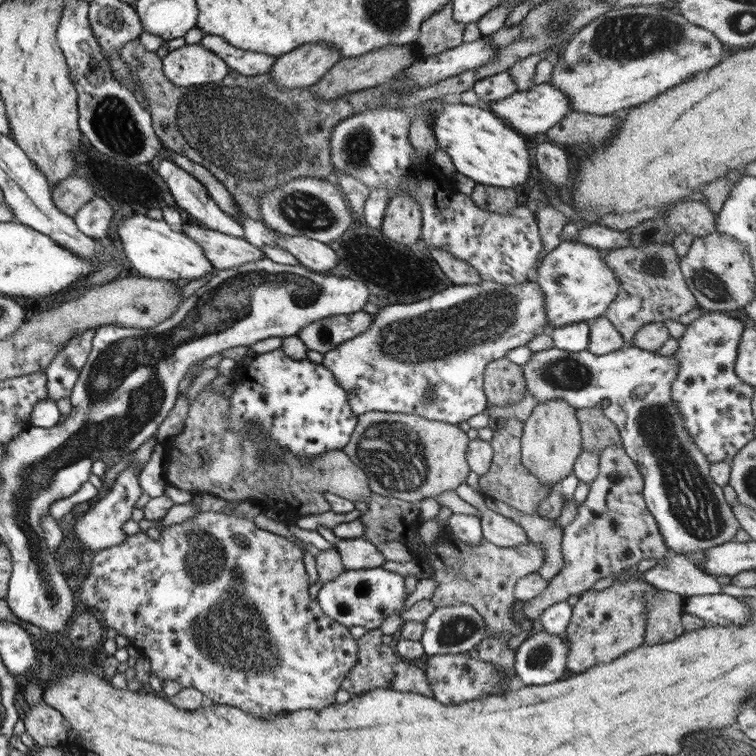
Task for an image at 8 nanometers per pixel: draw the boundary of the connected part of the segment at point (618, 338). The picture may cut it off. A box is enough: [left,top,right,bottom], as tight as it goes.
[588,315,626,356]

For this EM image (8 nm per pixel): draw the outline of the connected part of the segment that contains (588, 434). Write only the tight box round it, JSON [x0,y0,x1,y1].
[576,408,622,456]

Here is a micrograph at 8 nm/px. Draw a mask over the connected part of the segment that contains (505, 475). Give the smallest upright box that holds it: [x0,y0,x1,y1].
[479,418,552,515]

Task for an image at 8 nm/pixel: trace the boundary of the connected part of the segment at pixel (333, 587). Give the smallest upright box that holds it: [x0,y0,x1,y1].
[317,568,406,630]

